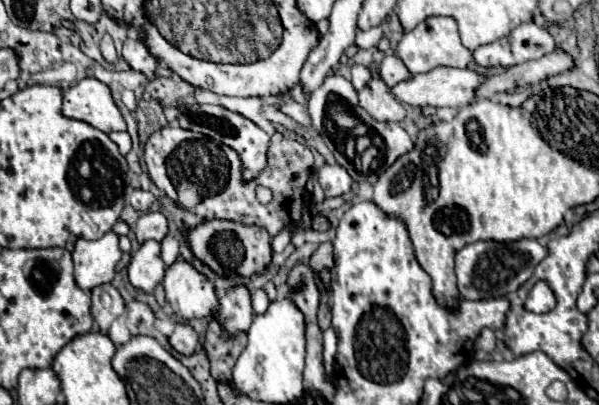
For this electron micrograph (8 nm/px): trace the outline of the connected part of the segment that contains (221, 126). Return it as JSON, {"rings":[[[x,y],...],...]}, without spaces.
{"rings":[[[189,105],[185,111],[183,111],[183,117],[181,117],[181,127],[183,129],[191,129],[191,131],[199,131],[215,141],[221,141],[225,145],[229,145],[233,151],[237,151],[239,159],[241,159],[241,175],[245,181],[249,179],[255,179],[263,169],[265,169],[265,163],[267,163],[267,149],[269,149],[269,135],[257,127],[253,121],[245,119],[243,115],[237,115],[237,113],[231,113],[223,107],[217,107],[217,105]]]}

